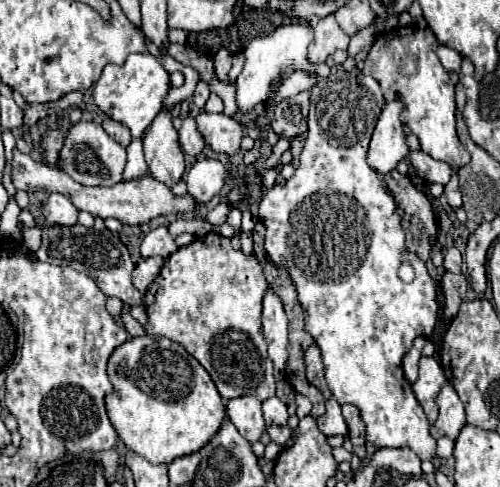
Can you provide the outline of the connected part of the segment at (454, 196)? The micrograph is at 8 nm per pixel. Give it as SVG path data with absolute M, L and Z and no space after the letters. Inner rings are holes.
M454 173L452 179L448 181L446 189L444 189L444 195L448 197L448 205L456 211L462 207L462 195L460 195L460 189L458 189L458 175Z

